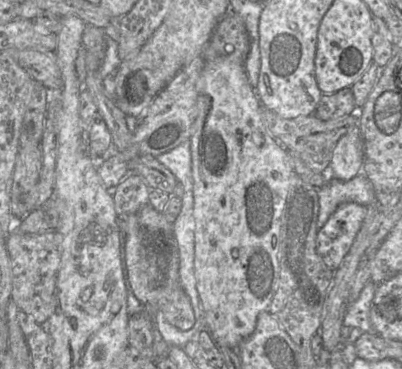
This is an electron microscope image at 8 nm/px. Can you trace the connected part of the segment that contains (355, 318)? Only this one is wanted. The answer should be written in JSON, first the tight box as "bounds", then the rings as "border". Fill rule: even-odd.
{"bounds":[343,281,378,345],"border":[[[372,281],[367,282],[358,299],[348,306],[343,325],[352,329],[347,343],[354,345],[364,332],[375,333],[370,321],[370,309],[378,285]]]}

